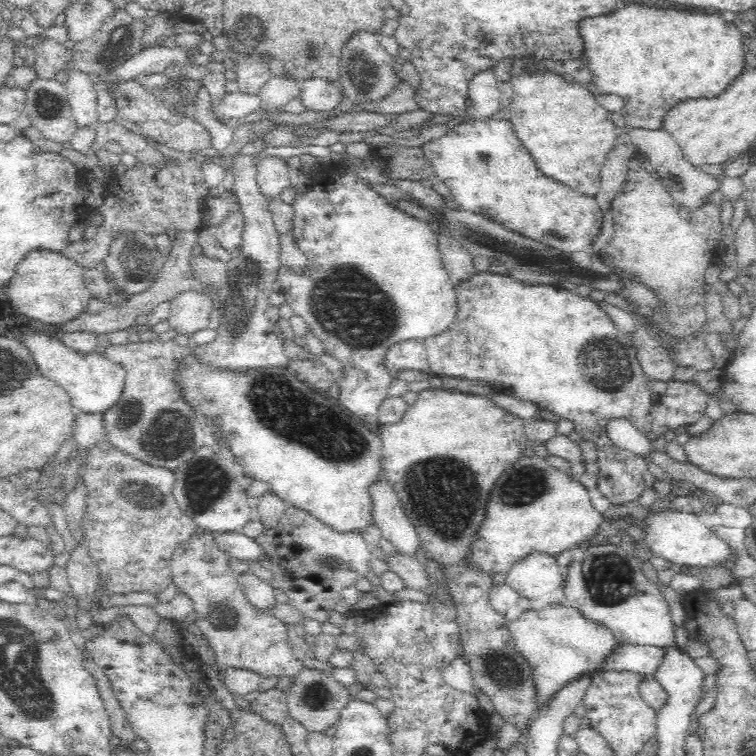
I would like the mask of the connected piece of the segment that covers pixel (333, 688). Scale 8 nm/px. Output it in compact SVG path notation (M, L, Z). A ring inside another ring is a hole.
M306 668L300 671L287 689L287 705L292 717L306 727L310 733L323 732L334 726L343 706L346 706L354 689L345 687L330 675L330 672Z

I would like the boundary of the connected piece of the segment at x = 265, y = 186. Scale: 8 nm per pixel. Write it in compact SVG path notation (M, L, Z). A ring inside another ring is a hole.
M265 156L257 161L255 176L258 192L266 201L280 199L280 192L290 183L290 168L286 159L278 156Z

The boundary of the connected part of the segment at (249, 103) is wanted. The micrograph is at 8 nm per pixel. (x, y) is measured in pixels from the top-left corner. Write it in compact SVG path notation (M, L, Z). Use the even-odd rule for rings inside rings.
M240 90L226 91L219 99L210 102L209 111L216 120L226 122L226 120L240 120L252 114L260 105L261 100L257 94L246 94Z

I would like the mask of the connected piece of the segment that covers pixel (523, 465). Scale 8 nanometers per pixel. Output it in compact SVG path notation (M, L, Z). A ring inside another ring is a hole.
M525 452L518 462L503 472L502 478L498 478L498 482L492 490L486 526L479 531L480 538L473 547L473 556L469 557L471 562L480 565L484 571L490 574L497 572L504 574L512 568L512 565L533 553L546 554L555 558L566 550L586 548L588 540L598 534L602 522L606 519L603 514L594 510L588 492L577 477L568 476L566 472L550 466L545 459Z

